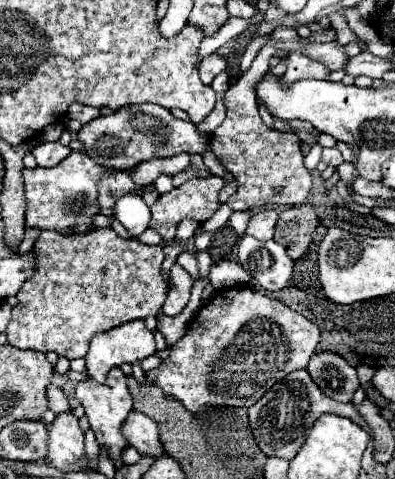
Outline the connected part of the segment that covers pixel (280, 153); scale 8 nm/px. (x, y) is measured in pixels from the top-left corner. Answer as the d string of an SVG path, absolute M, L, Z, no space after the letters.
M263 46L255 56L251 68L233 84L223 96L227 116L223 124L209 136L215 156L229 168L237 180L237 192L231 196L233 210L257 210L265 204L303 204L311 190L311 174L303 166L303 154L299 148L299 136L293 132L279 132L263 124L257 100L255 86L269 70L271 56L285 56L287 52L275 50L275 46Z

